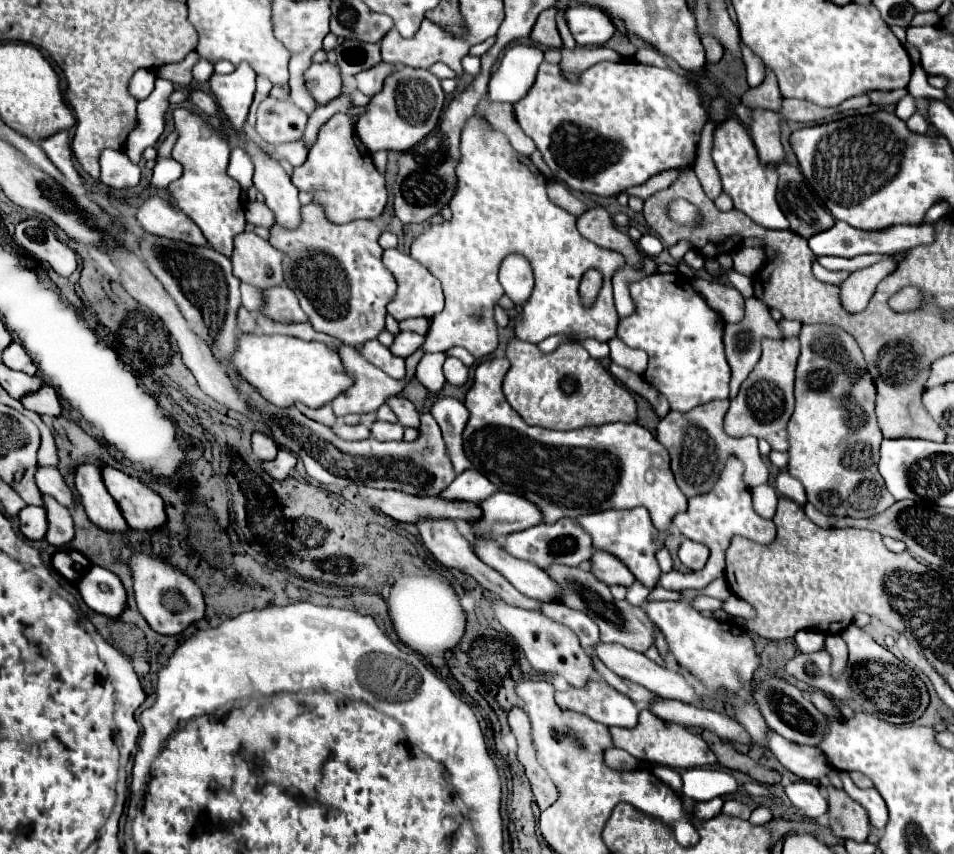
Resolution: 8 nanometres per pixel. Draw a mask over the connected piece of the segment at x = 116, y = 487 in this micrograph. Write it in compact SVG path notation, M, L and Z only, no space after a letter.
M109 464L101 466L101 476L131 528L153 530L155 526L163 526L163 520L167 520L165 504L157 492L139 478L131 478Z

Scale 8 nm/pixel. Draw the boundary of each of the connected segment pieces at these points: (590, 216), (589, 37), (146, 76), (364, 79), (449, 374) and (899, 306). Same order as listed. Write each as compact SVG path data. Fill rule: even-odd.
M605 208L587 210L583 216L579 216L577 228L585 238L599 244L601 248L619 250L621 254L625 254L627 264L633 264L633 266L641 264L641 252L637 250L637 246L631 242L631 238L627 234L619 232L613 226L611 216Z
M573 4L567 10L567 24L579 46L601 46L615 32L611 18L603 10L585 4Z
M137 70L129 82L129 94L141 102L145 100L151 92L153 92L153 86L155 86L155 78L157 74L153 70Z
M379 62L377 66L373 66L373 68L369 68L369 70L363 70L361 74L355 76L355 78L357 78L357 88L359 88L363 94L367 94L367 96L375 96L375 94L381 90L385 78L387 78L389 74L393 74L393 70L395 70L395 64Z
M447 358L443 372L445 372L447 382L453 386L463 386L469 380L469 368L457 358Z
M907 288L901 290L901 298L899 296L892 296L888 302L892 310L899 310L899 312L907 312L907 310L915 310L921 306L921 296L919 290L915 288Z

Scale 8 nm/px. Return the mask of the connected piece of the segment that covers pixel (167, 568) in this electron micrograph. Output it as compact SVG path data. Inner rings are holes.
M133 550L129 558L129 570L133 576L133 592L135 592L137 608L155 632L167 634L167 636L179 634L189 624L203 618L205 600L203 600L201 588L183 570L175 568L165 558Z

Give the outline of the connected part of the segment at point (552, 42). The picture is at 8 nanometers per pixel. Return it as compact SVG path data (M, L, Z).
M549 8L545 10L539 18L537 18L537 24L531 32L531 38L543 46L551 46L551 48L561 48L563 42L557 29L555 14L557 10L555 8Z

